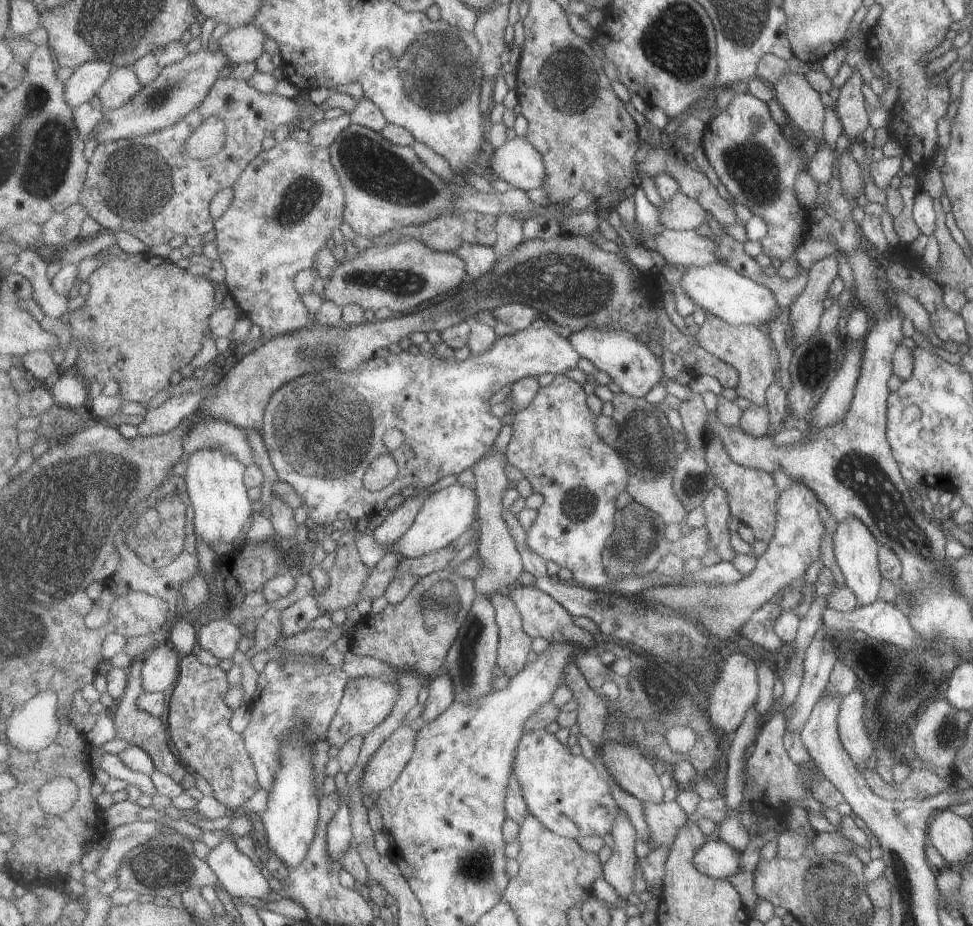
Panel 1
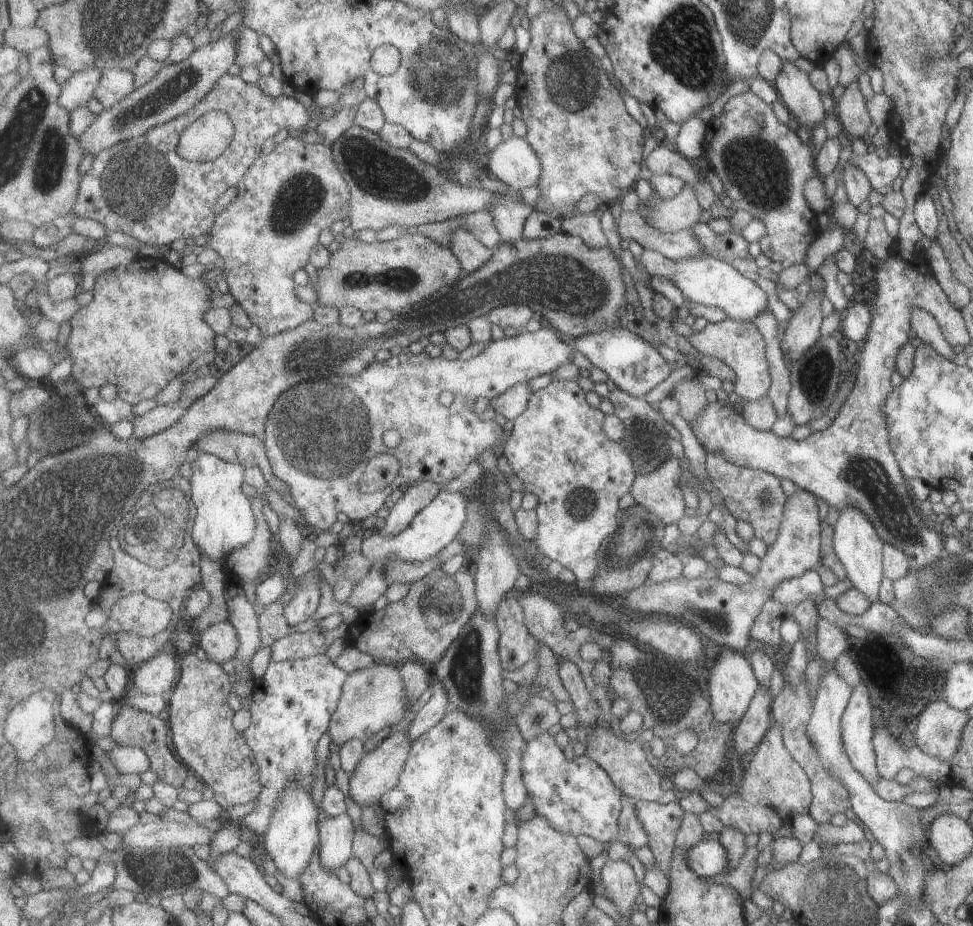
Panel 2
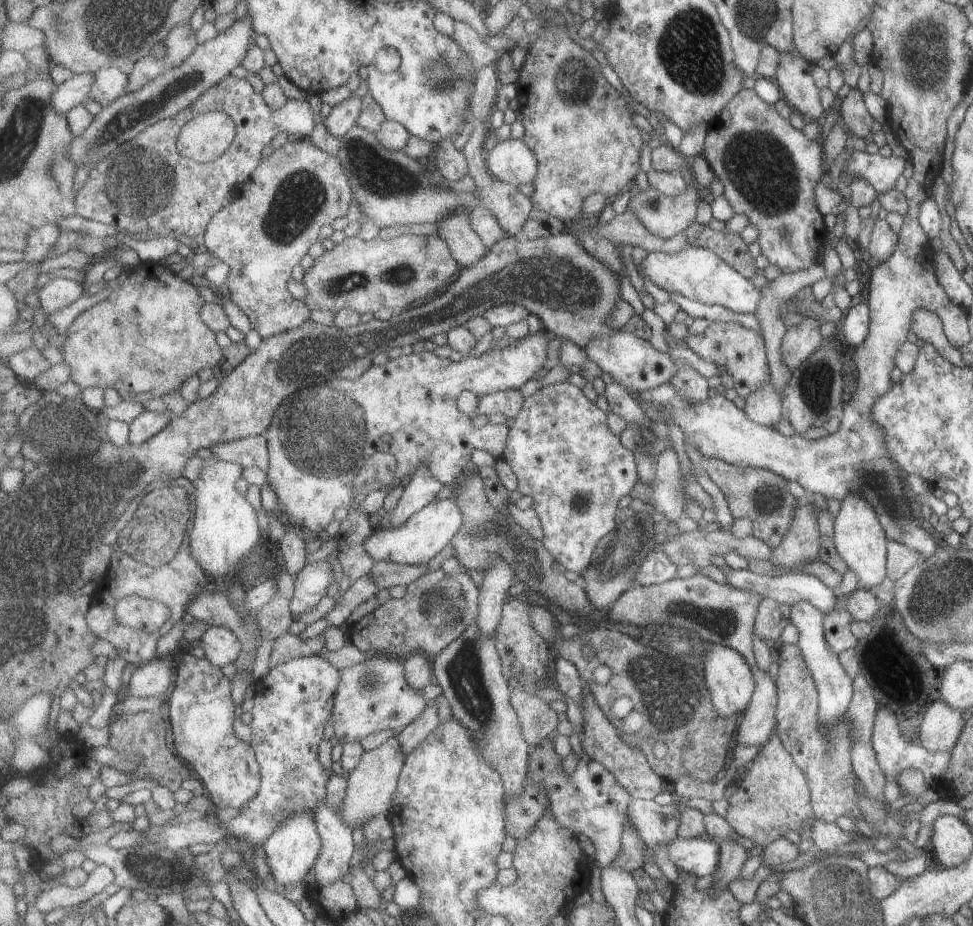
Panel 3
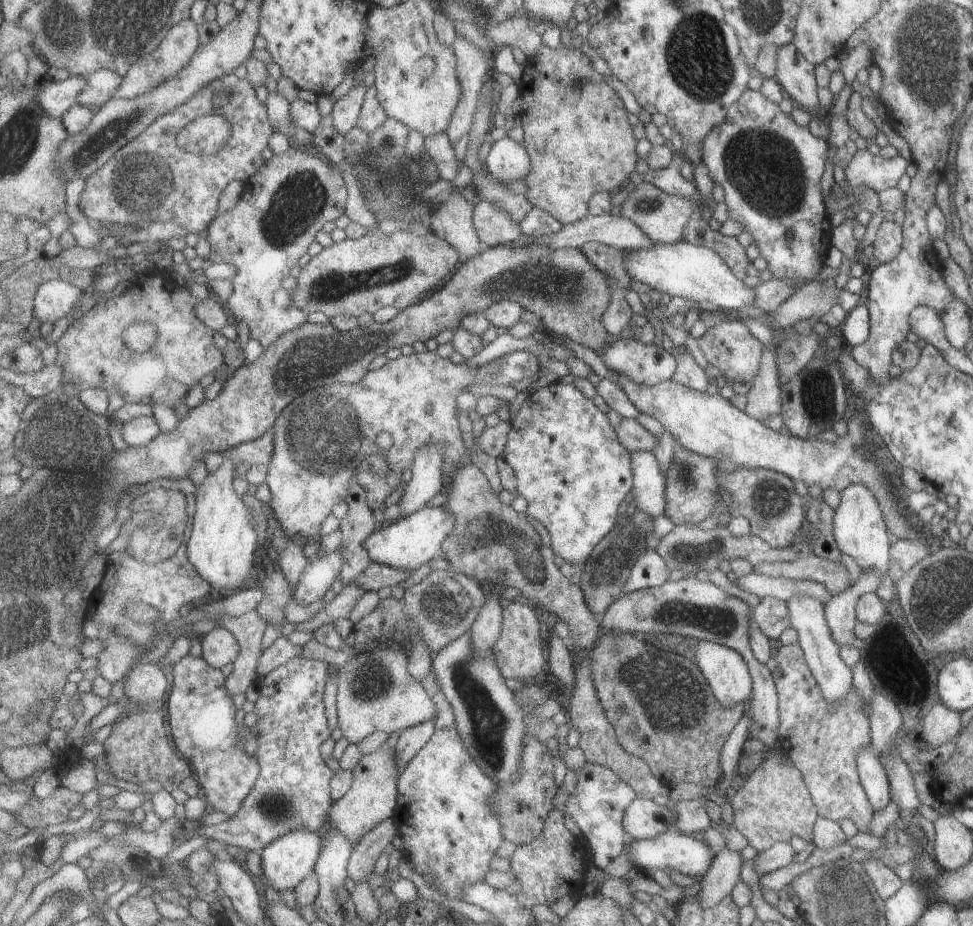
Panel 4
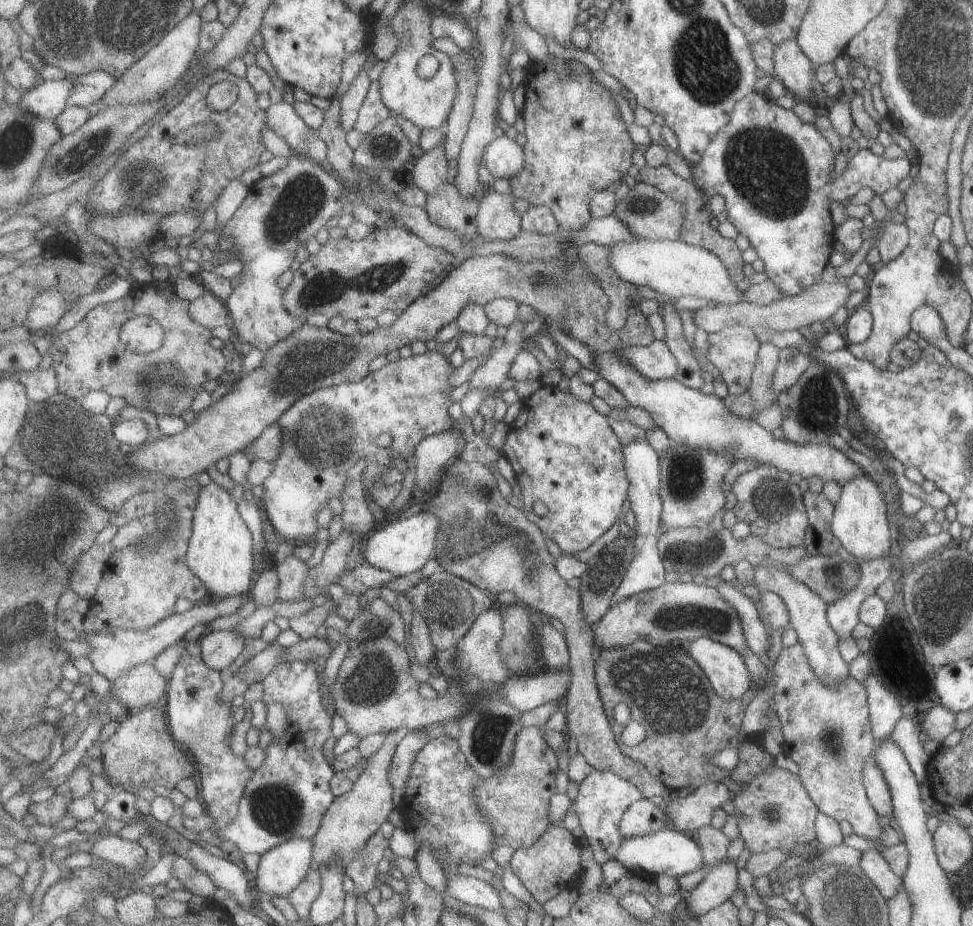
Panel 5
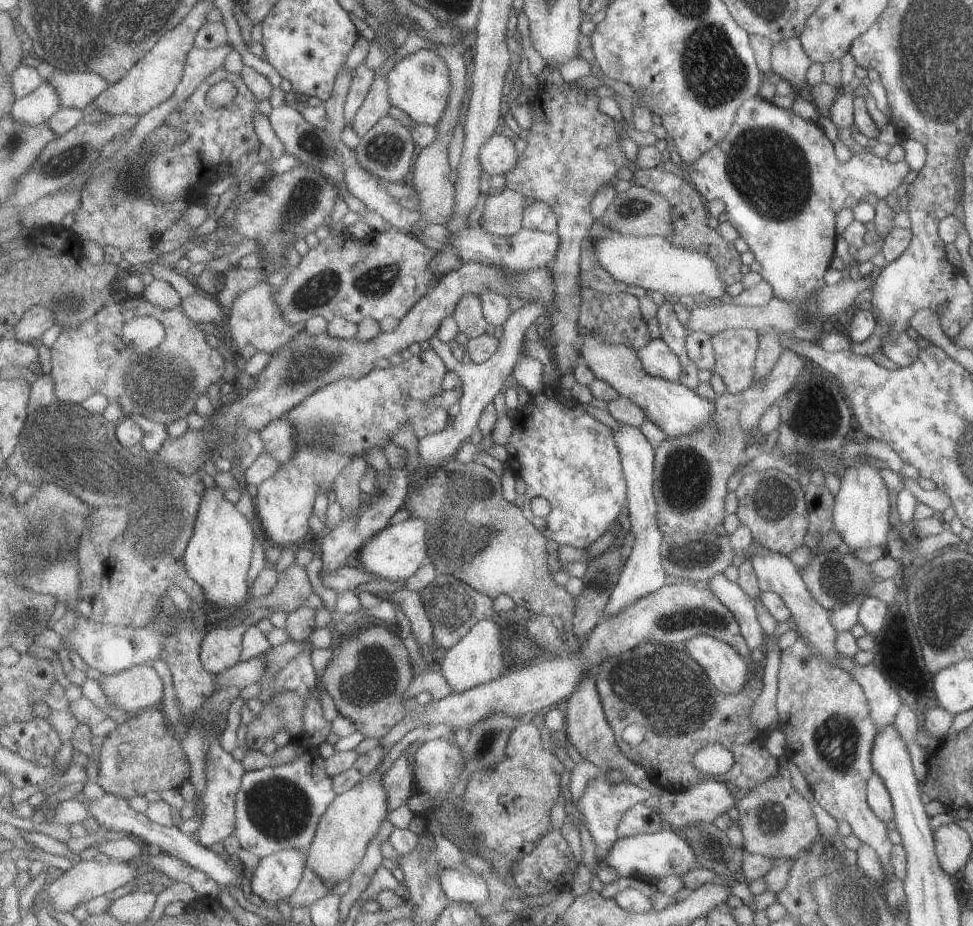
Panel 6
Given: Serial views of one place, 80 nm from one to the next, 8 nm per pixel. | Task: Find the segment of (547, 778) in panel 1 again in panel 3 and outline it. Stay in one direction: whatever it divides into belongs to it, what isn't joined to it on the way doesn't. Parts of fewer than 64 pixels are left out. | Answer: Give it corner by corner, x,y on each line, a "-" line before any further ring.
545,739
530,751
528,776
542,786
550,798
549,813
557,822
575,834
584,834
594,844
595,861
600,868
609,866
622,855
622,836
628,822
628,808
632,794
616,779
616,776
600,762
583,754
577,759
571,777
565,774
551,740

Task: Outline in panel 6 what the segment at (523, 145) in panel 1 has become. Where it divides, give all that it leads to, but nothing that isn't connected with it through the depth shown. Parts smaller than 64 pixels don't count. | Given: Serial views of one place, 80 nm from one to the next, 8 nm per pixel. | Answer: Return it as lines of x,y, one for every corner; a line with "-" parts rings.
494,134
480,150
482,169
488,176
506,175
517,164
520,154
515,142
507,136

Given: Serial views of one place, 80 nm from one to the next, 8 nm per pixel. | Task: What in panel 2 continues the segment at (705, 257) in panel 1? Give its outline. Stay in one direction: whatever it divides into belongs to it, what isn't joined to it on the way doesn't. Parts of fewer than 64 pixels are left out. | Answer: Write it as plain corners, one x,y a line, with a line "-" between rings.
622,211
615,226
621,239
635,240
644,249
660,252
676,261
705,255
693,229
664,233
653,228
639,211

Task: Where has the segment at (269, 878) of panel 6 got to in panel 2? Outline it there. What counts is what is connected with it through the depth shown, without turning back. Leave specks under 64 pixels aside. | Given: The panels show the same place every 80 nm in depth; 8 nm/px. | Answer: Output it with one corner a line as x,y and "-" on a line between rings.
292,783
284,789
278,799
276,812
264,837
266,851
278,866
280,873
287,878
298,878
308,868
319,848
319,810
311,798
311,793
300,783

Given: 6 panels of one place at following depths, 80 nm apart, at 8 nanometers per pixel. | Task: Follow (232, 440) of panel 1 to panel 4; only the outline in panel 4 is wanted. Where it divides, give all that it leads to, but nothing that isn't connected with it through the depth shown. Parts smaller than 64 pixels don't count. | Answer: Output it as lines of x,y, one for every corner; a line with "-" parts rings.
271,428
255,440
239,445
235,449
229,449
222,454
236,463
246,462
253,465
268,465
273,456
276,444
274,443
274,430

